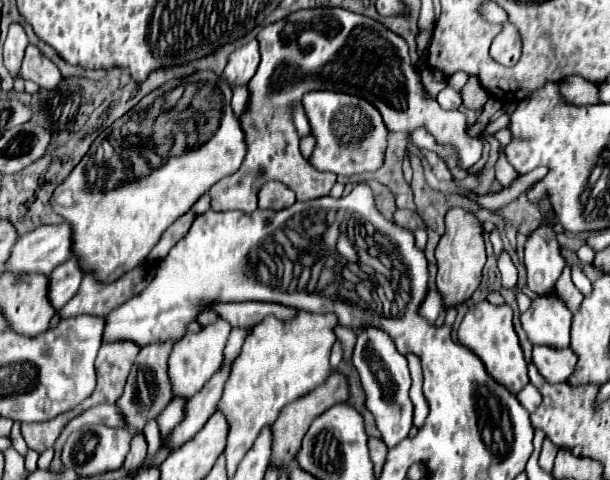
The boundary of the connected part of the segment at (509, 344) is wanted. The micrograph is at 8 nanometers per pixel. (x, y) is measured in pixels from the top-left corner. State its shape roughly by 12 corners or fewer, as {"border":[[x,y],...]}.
{"border":[[478,302],[458,342],[516,394],[528,380],[512,310]]}

